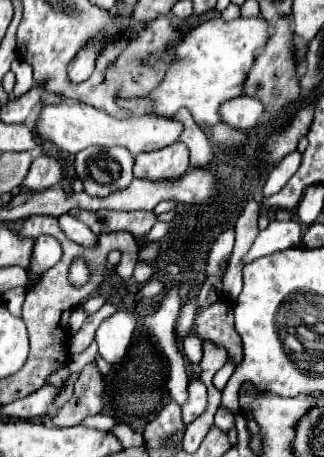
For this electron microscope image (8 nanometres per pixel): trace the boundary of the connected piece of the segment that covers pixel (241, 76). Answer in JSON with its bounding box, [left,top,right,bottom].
[120,16,270,126]

